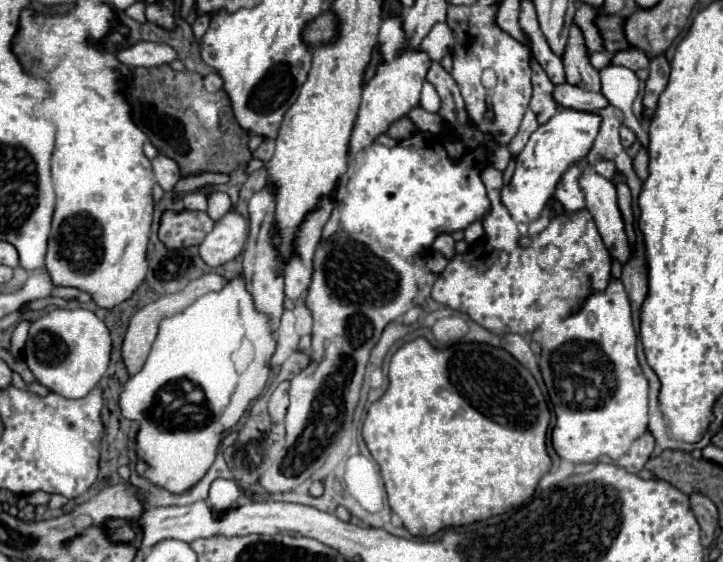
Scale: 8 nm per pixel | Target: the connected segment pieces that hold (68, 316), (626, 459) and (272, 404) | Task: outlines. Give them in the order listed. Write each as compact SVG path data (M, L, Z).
M56 308L32 322L22 356L34 378L50 392L64 398L82 398L106 374L110 348L110 332L94 312L84 308Z
M646 430L640 438L636 438L636 442L630 446L628 454L624 454L622 458L616 460L616 464L622 466L622 468L626 468L628 472L638 472L638 470L644 468L644 464L650 458L652 450L654 450L654 438Z
M290 382L278 384L268 400L268 412L270 412L270 418L274 424L280 424L284 420L284 414L288 408L288 386L290 386Z

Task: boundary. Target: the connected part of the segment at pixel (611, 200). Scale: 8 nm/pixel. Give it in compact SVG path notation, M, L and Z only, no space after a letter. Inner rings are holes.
M588 168L580 176L580 188L586 196L586 210L592 214L610 256L620 264L626 264L630 260L630 246L626 240L622 214L618 210L616 186L596 174L594 168Z

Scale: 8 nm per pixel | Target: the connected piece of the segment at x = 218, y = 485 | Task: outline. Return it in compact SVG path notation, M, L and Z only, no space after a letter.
M218 478L218 480L214 480L214 484L212 484L212 488L210 488L208 502L212 504L214 514L220 514L220 512L224 512L224 510L228 510L228 508L238 506L240 494L242 494L242 488L238 486L238 482Z

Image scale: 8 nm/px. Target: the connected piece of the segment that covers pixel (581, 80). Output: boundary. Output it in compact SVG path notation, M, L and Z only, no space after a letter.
M572 26L572 30L570 30L570 38L568 38L568 46L566 46L562 62L564 62L568 84L580 86L580 88L586 88L592 92L600 92L598 70L590 66L584 38L576 26Z

